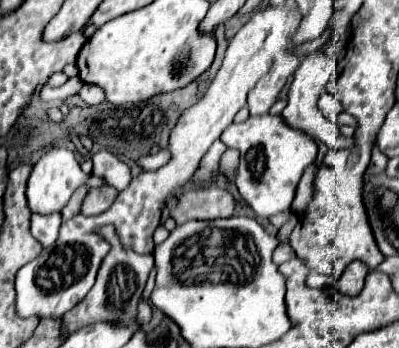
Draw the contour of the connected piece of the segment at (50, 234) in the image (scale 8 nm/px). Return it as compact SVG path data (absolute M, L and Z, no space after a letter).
M33 214L31 216L31 234L43 244L51 246L57 240L61 226L61 214Z

